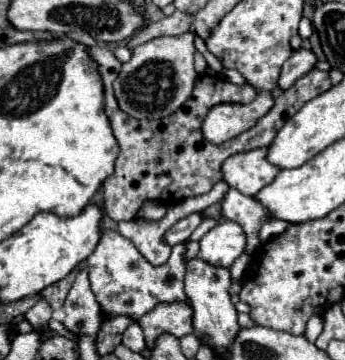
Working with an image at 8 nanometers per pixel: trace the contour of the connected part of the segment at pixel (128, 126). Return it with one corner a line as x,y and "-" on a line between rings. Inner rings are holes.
103,44
89,46
87,50
89,50
91,58
97,62
97,72
103,80
103,90
105,90
105,114
111,122
113,136
117,138
119,148
121,148
117,162
115,162
115,172
103,182
103,188
101,188
105,212
115,222
133,220
145,200
157,200
161,204
167,204
167,202
173,202
173,198
175,198
175,202
181,202
191,196
207,194
213,188
213,184
221,180
219,168
221,168
223,160
227,160
229,156
233,156
237,152
247,152
247,150
269,146
271,140
275,138
275,134
279,132
279,128
283,126
283,122
287,122
291,116
295,116
305,102
309,102
315,96
329,90
329,74
315,68
307,76
299,78
287,92
283,92
279,98
275,98
275,104
269,110
269,114
265,118
261,118
251,130
217,146
217,144
203,140
201,122
203,122
205,114
209,112
209,108
223,104
223,102
233,102
233,104
253,102
257,92
251,84
235,86
219,76
203,74
203,76
199,76
187,104
183,104
183,108
179,108
179,112
175,112
175,118
135,120
119,110
117,100
113,96
111,84
113,84
115,76
119,74
121,62

